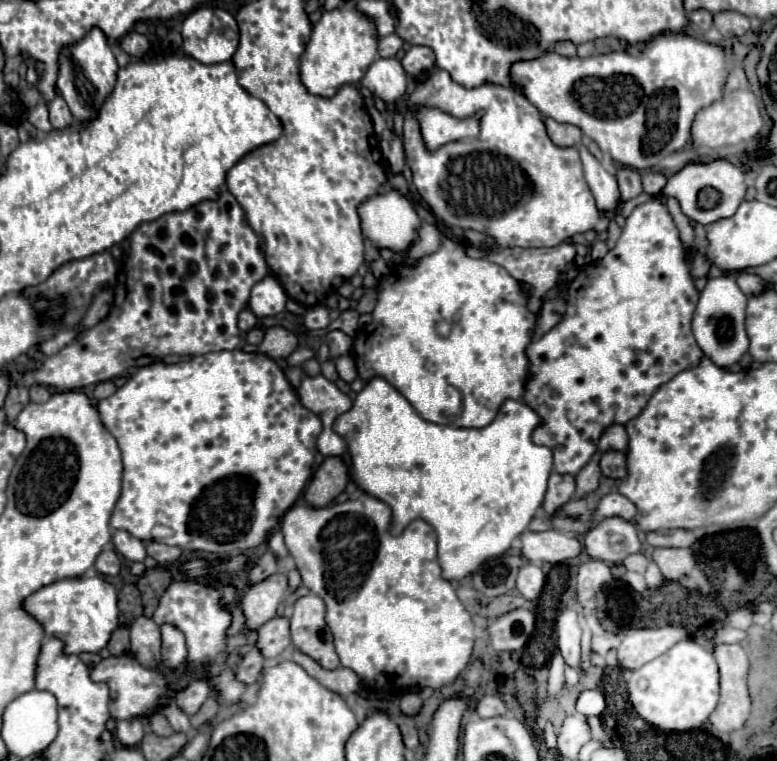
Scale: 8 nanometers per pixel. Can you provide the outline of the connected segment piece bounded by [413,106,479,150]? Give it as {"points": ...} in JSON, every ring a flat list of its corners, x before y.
{"points":[[413,106,413,112,421,124,423,140,431,150,451,140,469,140,479,134,479,116,471,116,467,120,455,120,453,116,447,116,437,108,421,110,419,106]]}

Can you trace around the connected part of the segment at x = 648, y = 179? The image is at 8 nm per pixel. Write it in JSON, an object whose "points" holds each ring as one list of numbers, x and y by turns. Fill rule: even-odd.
{"points":[[649,172,649,174,643,176,643,190,649,192,649,194,661,192,665,188,665,184,667,184,667,178,659,172]]}

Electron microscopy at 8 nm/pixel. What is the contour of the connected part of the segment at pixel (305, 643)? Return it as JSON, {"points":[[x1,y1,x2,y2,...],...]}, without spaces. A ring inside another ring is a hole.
{"points":[[307,594,295,602,291,614,291,642,325,670,339,666,333,634,325,624,325,604,319,596]]}

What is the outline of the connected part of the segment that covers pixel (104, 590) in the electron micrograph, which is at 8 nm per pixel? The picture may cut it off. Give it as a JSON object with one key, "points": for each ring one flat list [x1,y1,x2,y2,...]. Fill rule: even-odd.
{"points":[[79,576,51,582,27,596,23,610,43,626,45,636,53,636,63,642,63,654,99,652,107,646,113,630,121,626,117,592,101,576]]}

